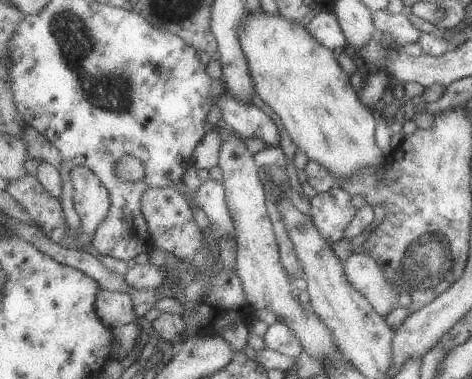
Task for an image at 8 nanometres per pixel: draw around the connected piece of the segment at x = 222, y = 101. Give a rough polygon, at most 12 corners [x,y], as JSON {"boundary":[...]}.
{"boundary":[[228,93],[215,104],[228,128],[279,147],[277,124],[253,103]]}

